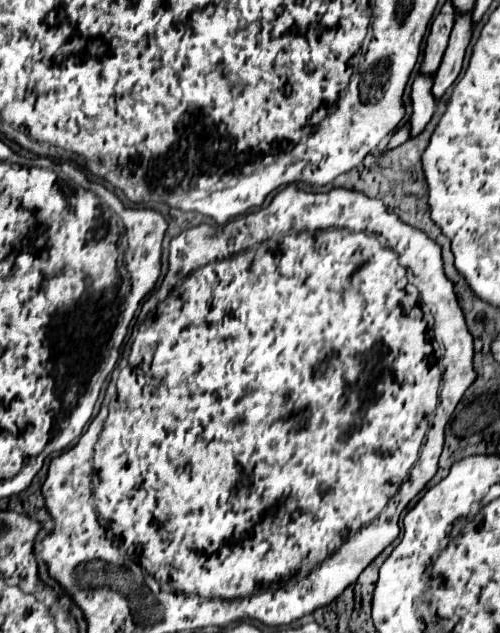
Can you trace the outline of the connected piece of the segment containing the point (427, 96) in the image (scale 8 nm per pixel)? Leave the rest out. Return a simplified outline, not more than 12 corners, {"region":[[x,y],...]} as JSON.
{"region":[[417,74],[411,86],[411,136],[435,112],[435,76]]}

